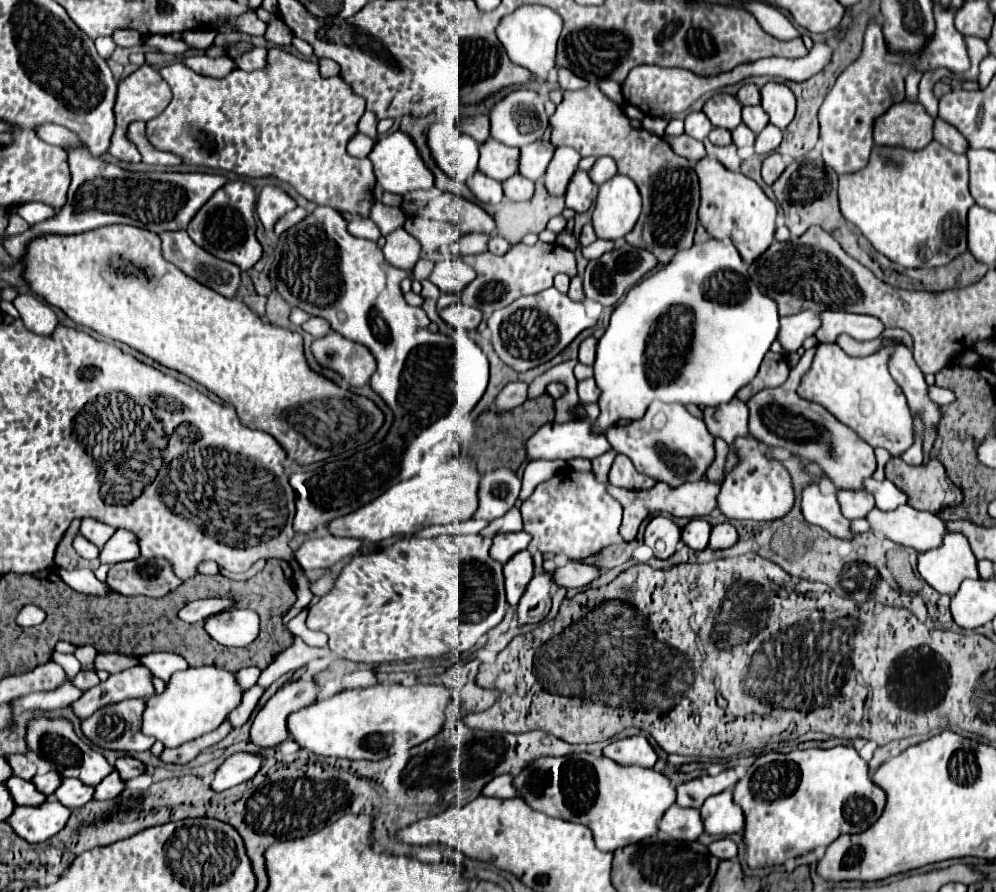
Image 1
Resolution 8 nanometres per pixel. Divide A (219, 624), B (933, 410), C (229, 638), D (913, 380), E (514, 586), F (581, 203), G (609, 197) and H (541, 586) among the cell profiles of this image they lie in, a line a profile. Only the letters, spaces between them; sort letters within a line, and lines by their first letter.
A C
B D
E
F
G
H

